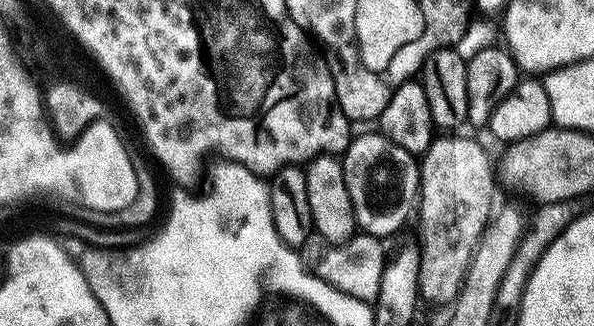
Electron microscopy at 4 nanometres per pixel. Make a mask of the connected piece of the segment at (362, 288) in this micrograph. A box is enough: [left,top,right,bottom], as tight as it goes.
[301,233,389,304]

